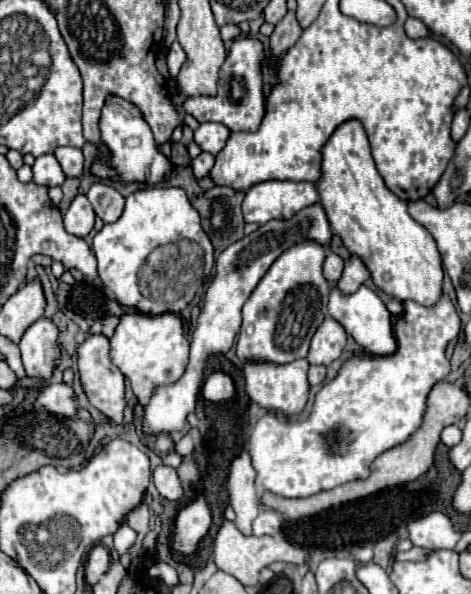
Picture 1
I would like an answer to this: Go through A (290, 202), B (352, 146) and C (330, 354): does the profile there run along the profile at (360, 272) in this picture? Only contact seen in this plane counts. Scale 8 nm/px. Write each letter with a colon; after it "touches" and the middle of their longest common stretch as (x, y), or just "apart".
A: apart
B: touches (364, 263)
C: apart

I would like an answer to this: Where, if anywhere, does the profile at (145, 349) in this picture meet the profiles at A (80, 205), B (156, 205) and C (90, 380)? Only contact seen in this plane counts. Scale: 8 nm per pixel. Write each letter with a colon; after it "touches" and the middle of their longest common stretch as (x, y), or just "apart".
A: apart
B: touches (159, 314)
C: touches (113, 361)

